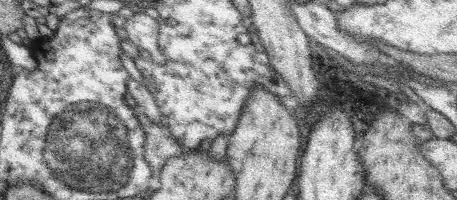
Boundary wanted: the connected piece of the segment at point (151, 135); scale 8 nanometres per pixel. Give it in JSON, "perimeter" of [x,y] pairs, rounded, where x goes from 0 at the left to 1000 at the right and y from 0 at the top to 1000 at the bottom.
{"perimeter":[[[300,575],[309,630],[317,655],[319,815],[330,840],[330,875],[348,885],[350,855],[376,785],[396,775],[396,735],[389,705],[376,685],[372,650],[359,610],[333,615],[317,575]]]}

